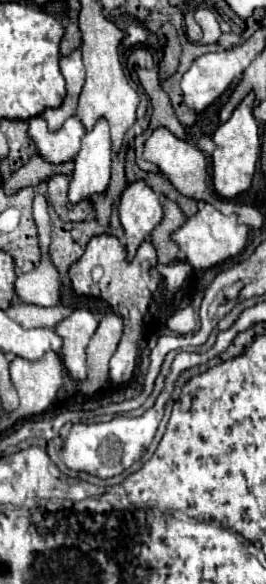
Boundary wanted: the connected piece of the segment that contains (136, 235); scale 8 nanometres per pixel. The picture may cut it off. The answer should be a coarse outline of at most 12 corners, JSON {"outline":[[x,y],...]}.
{"outline":[[146,182],[124,190],[118,214],[128,260],[162,222],[162,204]]}

